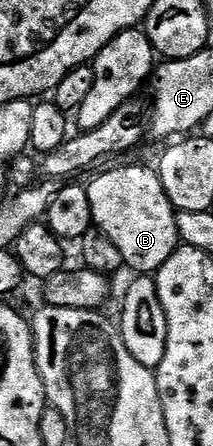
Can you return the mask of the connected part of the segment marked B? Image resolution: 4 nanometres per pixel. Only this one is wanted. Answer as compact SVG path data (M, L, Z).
M140 164L129 168L112 168L92 181L87 181L92 223L122 254L125 265L136 274L155 274L181 247L182 241L176 225L177 211L162 186L159 175Z

